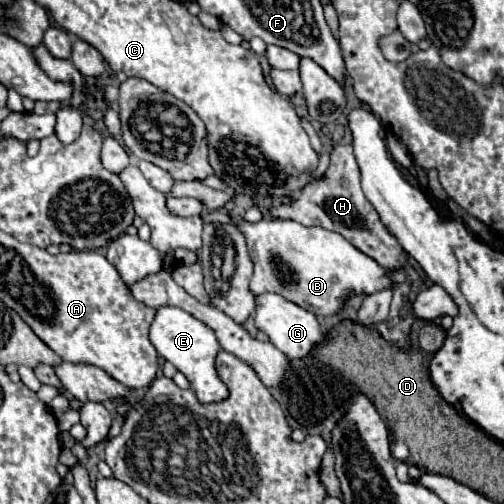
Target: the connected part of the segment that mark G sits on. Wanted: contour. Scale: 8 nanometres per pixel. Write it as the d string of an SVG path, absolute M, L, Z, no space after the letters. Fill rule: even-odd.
M261 294L255 298L257 302L257 314L255 314L255 326L263 330L269 340L289 358L305 358L311 354L311 350L323 342L323 334L319 328L319 322L315 314L299 308L297 304L285 300L279 294Z

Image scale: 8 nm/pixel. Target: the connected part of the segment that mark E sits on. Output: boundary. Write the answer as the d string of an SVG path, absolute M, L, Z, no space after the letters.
M163 306L157 310L157 316L151 324L149 338L151 338L151 344L155 346L155 350L159 352L159 356L163 356L181 374L185 374L185 378L191 382L191 388L195 390L199 402L211 404L211 402L221 402L223 398L227 398L229 390L227 390L225 382L219 378L217 366L215 366L215 358L217 358L221 346L217 342L215 332L207 324L203 324L201 320L197 320L195 316L191 316L189 312L185 312L181 308Z

